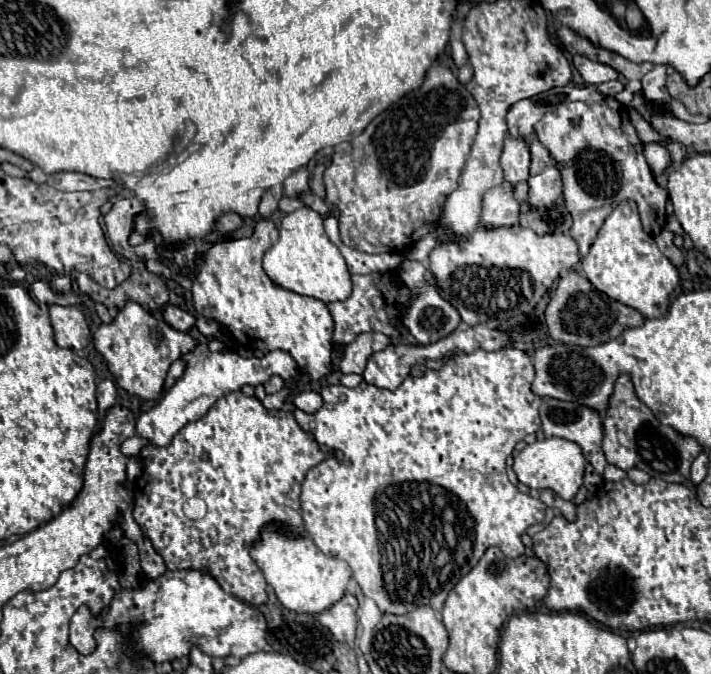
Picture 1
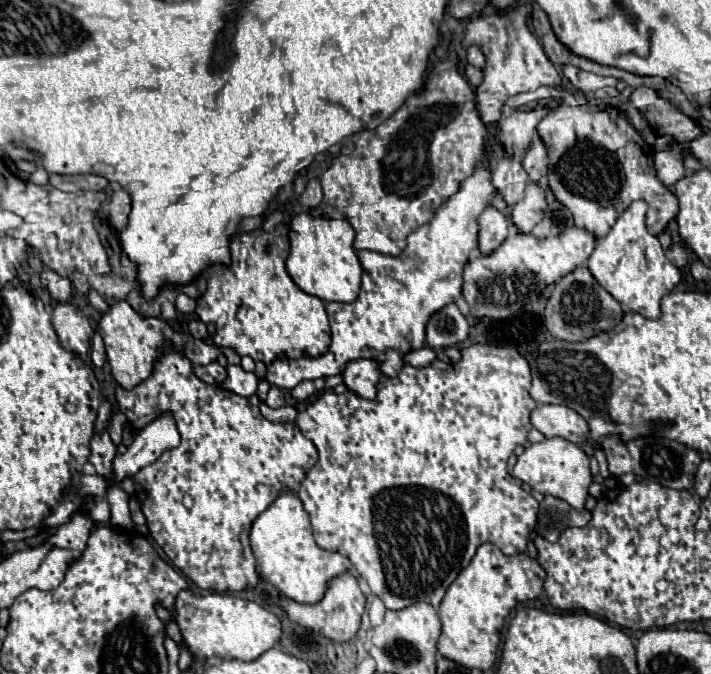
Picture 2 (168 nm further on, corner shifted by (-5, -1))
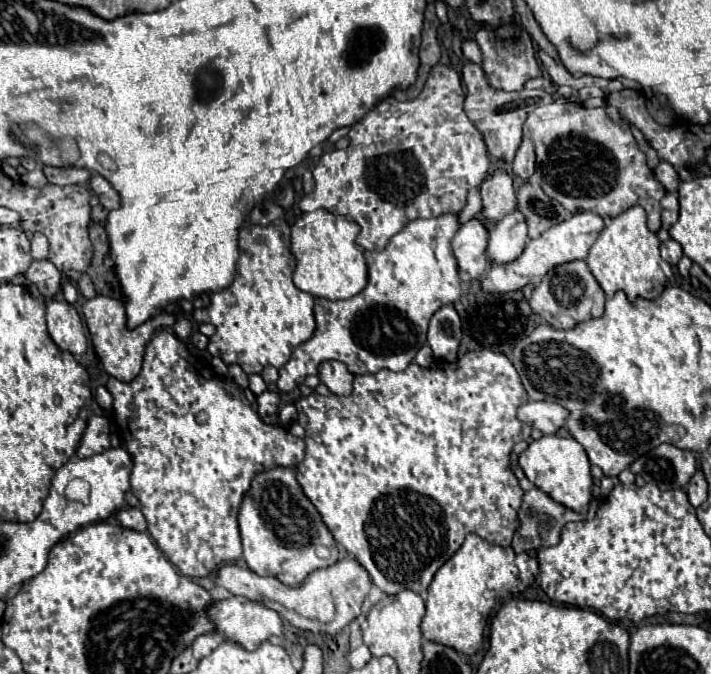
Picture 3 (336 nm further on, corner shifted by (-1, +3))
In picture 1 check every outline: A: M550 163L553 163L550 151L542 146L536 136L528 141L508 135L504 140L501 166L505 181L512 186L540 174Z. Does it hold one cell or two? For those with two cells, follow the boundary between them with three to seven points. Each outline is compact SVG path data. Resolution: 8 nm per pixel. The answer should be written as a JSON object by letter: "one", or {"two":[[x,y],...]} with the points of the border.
{"A":{"two":[[529,141],[530,163],[528,172],[531,175]]}}

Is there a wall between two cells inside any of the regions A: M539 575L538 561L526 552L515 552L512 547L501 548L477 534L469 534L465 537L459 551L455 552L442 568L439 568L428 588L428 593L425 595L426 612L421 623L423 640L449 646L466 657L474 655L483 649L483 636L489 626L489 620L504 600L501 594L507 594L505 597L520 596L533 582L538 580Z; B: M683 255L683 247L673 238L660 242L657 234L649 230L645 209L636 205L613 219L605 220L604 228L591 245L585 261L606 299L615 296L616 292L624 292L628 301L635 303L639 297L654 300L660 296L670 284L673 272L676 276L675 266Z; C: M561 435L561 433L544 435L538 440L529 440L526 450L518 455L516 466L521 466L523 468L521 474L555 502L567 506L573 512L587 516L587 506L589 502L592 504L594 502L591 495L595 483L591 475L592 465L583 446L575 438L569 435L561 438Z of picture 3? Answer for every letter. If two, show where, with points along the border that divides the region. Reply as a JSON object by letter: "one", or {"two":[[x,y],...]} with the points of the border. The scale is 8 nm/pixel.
{"A":"one","B":{"two":[[661,242],[659,254],[674,268]]},"C":"one"}

